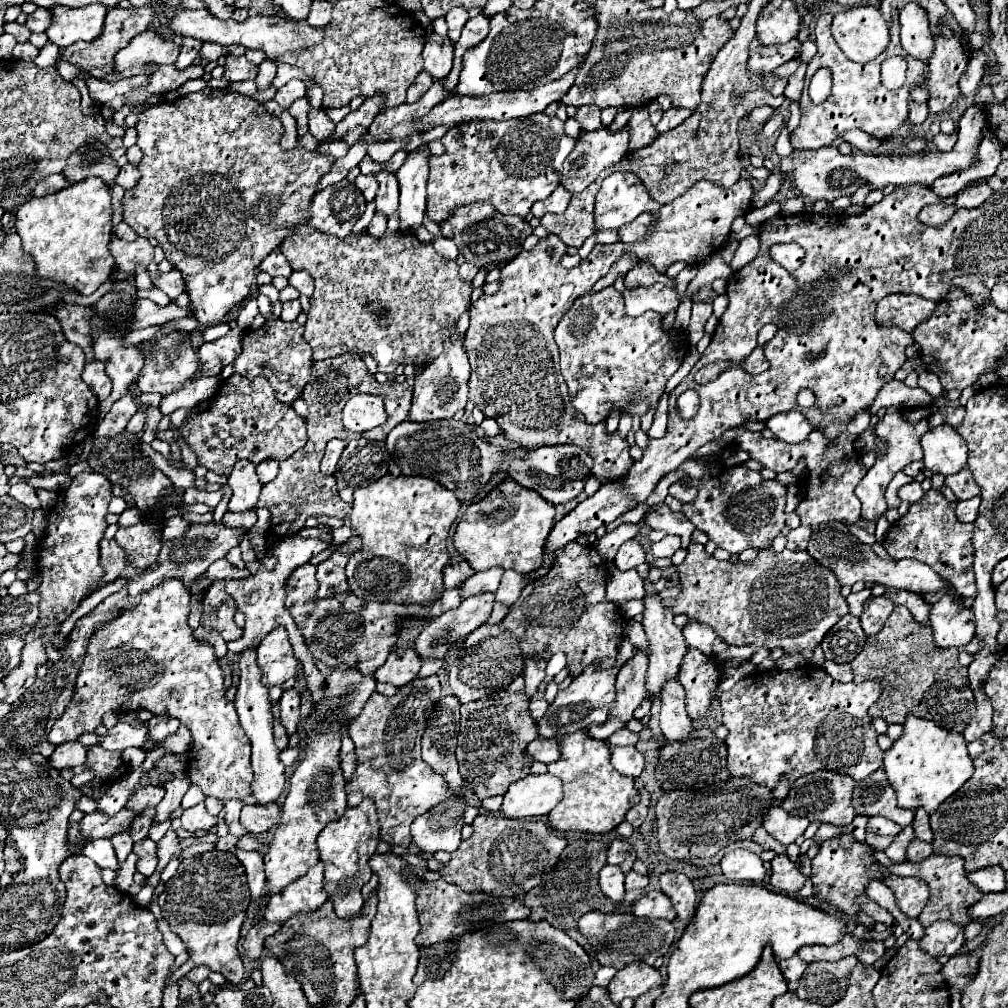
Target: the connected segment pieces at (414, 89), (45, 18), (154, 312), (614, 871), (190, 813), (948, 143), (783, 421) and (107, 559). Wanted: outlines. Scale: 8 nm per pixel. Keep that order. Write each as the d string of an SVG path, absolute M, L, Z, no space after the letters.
M420 72L418 78L414 80L414 84L408 88L408 102L414 102L414 98L420 98L432 84L434 84L434 80L430 78L430 74Z
M36 8L36 12L30 14L26 20L26 28L30 32L46 32L48 26L50 26L50 10L46 8Z
M140 300L134 302L134 322L130 322L132 330L148 328L148 326L160 326L170 320L178 320L184 316L192 316L192 308L180 308L176 302L168 306L158 306L152 300Z
M604 866L600 870L600 888L616 904L624 900L624 874L618 866Z
M200 802L200 804L196 804L196 806L188 808L188 810L184 810L184 814L180 816L180 820L182 820L182 828L188 830L188 832L210 830L210 828L214 828L216 822L218 822L216 816L212 816L212 814L206 812L204 802Z
M936 134L934 136L934 146L940 150L940 152L948 152L952 150L952 146L956 144L956 134Z
M782 412L774 418L770 418L766 422L766 426L776 434L778 440L784 440L784 442L804 442L808 438L808 434L814 430L808 422L808 418L802 414L802 412Z
M106 538L100 540L100 554L102 554L100 556L102 566L106 570L102 584L114 582L122 574L122 570L126 568L126 554L124 554L122 546L116 544L116 540L106 540Z

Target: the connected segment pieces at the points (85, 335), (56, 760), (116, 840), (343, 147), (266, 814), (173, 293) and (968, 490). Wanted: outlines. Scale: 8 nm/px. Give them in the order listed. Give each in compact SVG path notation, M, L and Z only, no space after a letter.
M64 304L56 308L54 316L60 320L66 340L78 344L84 350L87 363L92 361L94 350L90 346L90 318L94 316L94 308L78 306L78 304Z
M66 742L60 744L54 754L50 756L50 766L54 766L56 770L66 770L66 768L74 768L74 766L82 766L86 762L86 746L82 746L80 742Z
M128 832L115 834L112 836L112 838L110 838L110 841L113 845L114 850L116 850L118 862L122 864L122 862L126 860L126 856L132 852L132 846L134 846L134 842L132 842L130 834L128 834Z
M335 141L335 142L321 142L316 150L320 152L320 154L324 154L324 156L334 156L336 159L343 157L350 145L343 141Z
M276 802L266 806L244 806L240 822L246 826L250 834L260 834L260 832L268 832L278 822L278 816L280 810Z
M170 270L170 272L166 272L166 274L160 274L160 276L152 282L152 286L154 286L154 288L160 288L160 290L166 292L172 300L176 300L176 298L184 292L186 282L184 282L184 278L182 278L182 274L180 274L178 270Z
M968 466L962 468L958 474L948 476L944 484L956 494L956 500L968 500L968 498L980 494L978 484L974 482L974 476L972 476L972 472L970 472Z

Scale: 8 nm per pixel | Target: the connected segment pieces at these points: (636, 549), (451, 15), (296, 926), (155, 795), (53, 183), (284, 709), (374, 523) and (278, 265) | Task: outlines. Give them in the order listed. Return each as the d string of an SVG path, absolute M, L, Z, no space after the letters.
M636 540L624 542L614 558L614 564L618 570L632 570L632 568L640 566L642 562L646 562L646 554L644 554L644 548L640 546L640 542L636 542Z
M454 8L454 10L450 10L450 12L446 14L448 38L450 38L452 42L458 42L458 38L460 38L460 30L462 30L462 26L466 24L466 20L468 20L468 12L466 12L466 8Z
M374 890L368 900L365 901L360 916L354 920L342 920L334 914L332 902L326 900L326 904L312 912L312 914L296 914L288 922L280 926L276 934L272 934L266 940L268 954L276 956L284 970L294 976L304 994L308 1004L312 1006L334 1006L346 1004L350 1006L354 998L360 994L356 984L356 962L354 962L354 950L366 942L370 936L370 922L377 912L378 896Z
M136 784L136 790L130 794L130 800L128 800L126 808L134 810L134 814L140 816L146 808L154 808L162 798L164 798L164 788Z
M52 174L50 178L44 178L42 182L38 182L38 186L34 186L34 190L30 194L32 196L46 196L46 194L54 194L66 186L68 186L68 182L62 174Z
M296 688L286 690L280 698L280 718L282 724L288 728L288 734L296 732L300 720L300 692Z
M382 476L366 488L354 490L354 502L350 510L350 526L354 534L362 538L358 552L350 556L346 566L348 586L362 600L396 602L396 604L422 604L430 606L442 596L444 582L442 570L450 562L448 556L448 534L460 512L460 502L454 492L446 490L442 484L424 476Z
M280 250L270 252L270 254L268 254L268 256L262 260L260 270L268 272L270 276L286 276L286 278L288 278L288 276L292 274L290 264L286 262L286 256L284 256Z

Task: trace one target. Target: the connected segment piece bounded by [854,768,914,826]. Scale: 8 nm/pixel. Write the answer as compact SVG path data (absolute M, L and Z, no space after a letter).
M882 768L856 784L854 810L864 816L884 816L900 826L910 826L914 820L914 810L896 806L896 794Z

